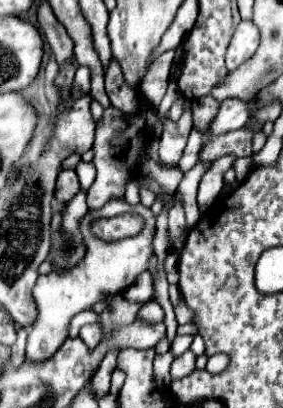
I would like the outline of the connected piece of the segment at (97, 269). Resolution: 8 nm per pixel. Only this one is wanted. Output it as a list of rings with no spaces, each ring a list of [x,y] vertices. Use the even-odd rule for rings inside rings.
[[[111,198],[103,208],[89,210],[79,220],[79,230],[81,230],[83,244],[85,244],[83,260],[67,272],[51,272],[51,274],[39,276],[39,280],[33,288],[33,298],[35,298],[35,304],[37,304],[37,318],[35,318],[35,324],[31,326],[29,338],[27,338],[27,358],[29,360],[45,360],[47,356],[53,356],[53,352],[69,336],[67,334],[69,322],[75,314],[79,314],[81,310],[93,308],[93,304],[105,300],[107,296],[123,292],[127,286],[131,286],[135,282],[135,278],[141,272],[145,272],[149,268],[149,258],[153,254],[155,220],[157,218],[151,212],[151,208],[147,208],[143,204],[131,206],[125,198]],[[123,212],[135,212],[135,214],[141,214],[145,218],[145,228],[139,236],[123,238],[123,240],[117,240],[117,242],[111,242],[111,244],[107,244],[103,240],[95,240],[91,236],[91,230],[89,230],[91,220],[111,218],[111,216],[119,216]]]

